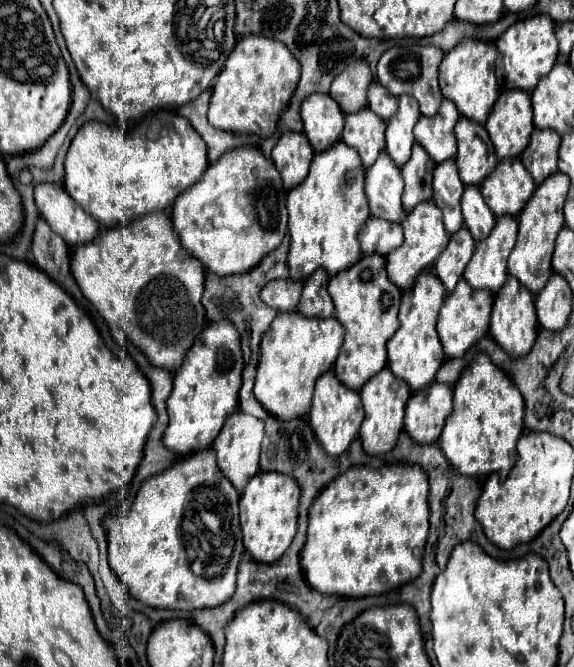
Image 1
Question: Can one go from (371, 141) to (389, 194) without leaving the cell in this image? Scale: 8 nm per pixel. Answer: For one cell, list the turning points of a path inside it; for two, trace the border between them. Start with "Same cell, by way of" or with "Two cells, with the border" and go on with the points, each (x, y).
Two cells, with the border (366, 168), (372, 167), (375, 164), (375, 161), (378, 159), (378, 156), (384, 150), (386, 150)

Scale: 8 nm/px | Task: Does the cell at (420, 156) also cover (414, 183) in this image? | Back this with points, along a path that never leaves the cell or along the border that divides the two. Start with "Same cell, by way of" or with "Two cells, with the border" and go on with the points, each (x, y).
Same cell, by way of (412, 172)

